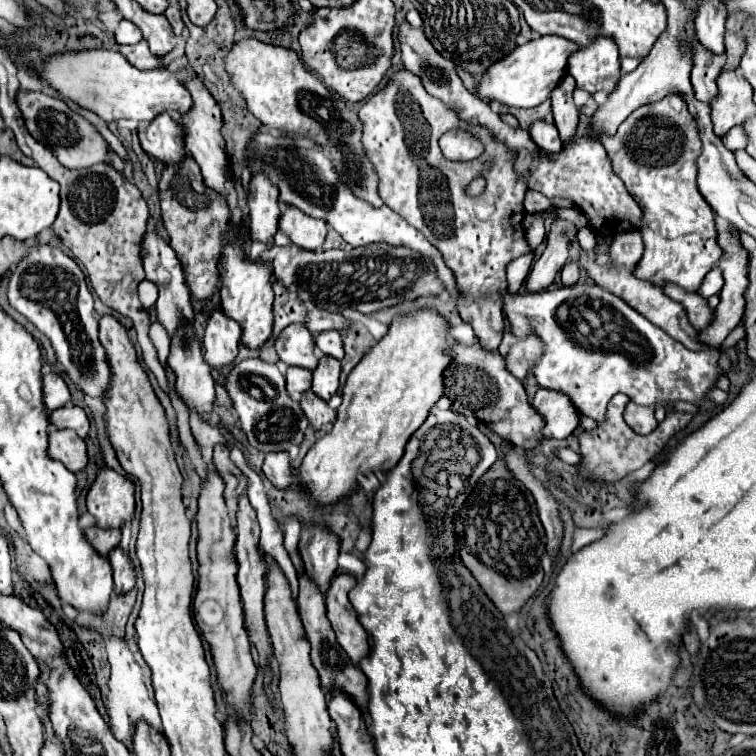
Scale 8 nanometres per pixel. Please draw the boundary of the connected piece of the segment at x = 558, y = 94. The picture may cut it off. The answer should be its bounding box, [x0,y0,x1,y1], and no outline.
[552,74,578,142]

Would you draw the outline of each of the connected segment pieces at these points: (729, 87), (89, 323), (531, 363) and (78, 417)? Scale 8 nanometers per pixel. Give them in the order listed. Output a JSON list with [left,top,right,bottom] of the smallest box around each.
[[712,72,754,136],[8,242,110,398],[498,328,544,380],[48,404,90,438]]

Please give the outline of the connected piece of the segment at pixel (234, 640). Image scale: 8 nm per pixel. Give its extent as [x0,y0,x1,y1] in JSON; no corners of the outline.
[194,464,256,712]

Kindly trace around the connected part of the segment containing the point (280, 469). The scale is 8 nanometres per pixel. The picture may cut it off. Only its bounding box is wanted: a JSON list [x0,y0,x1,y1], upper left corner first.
[266,452,292,490]

